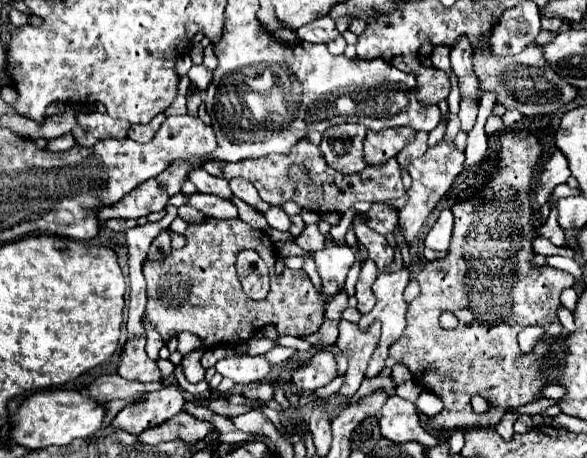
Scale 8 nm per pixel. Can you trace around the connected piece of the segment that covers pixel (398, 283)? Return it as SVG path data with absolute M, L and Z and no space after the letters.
M404 266L404 268L400 268L398 272L380 272L378 274L378 278L376 278L376 282L374 282L374 286L372 286L372 290L374 290L374 296L376 296L376 306L372 308L372 312L368 312L366 316L362 316L360 318L360 326L368 326L370 322L374 322L376 318L382 322L382 334L380 334L380 342L378 342L378 346L376 346L376 350L374 350L374 354L372 354L372 360L370 360L370 364L368 364L368 370L366 370L366 376L368 378L372 378L372 376L376 376L382 368L384 368L384 360L388 358L388 346L392 344L392 342L396 342L400 336L402 336L402 332L404 332L404 326L406 326L406 308L408 308L408 304L406 304L406 300L404 300L404 288L408 286L408 282L410 282L410 270Z

